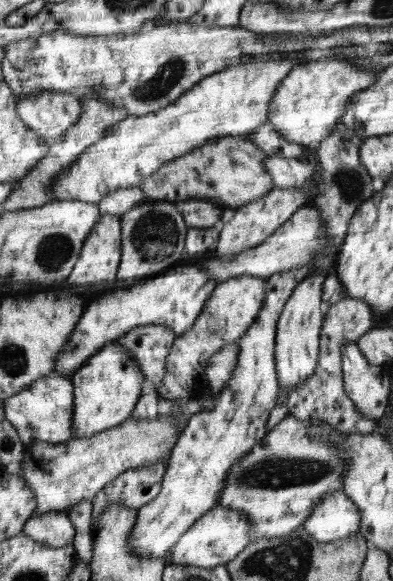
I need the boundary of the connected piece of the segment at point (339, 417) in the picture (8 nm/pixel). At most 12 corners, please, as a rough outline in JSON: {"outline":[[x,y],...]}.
{"outline":[[346,296],[326,309],[313,376],[288,414],[345,433],[376,421],[346,395],[341,347],[372,328],[372,308]]}

